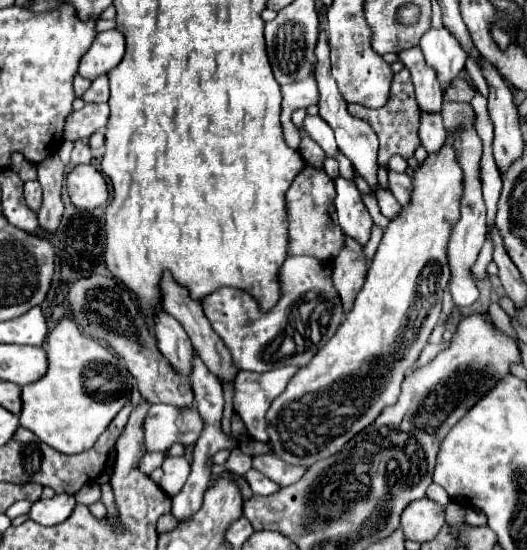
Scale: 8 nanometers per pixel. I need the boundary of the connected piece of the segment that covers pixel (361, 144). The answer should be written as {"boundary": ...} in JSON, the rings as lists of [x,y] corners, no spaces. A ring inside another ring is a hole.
{"boundary":[[[323,29],[319,31],[321,35],[319,35],[319,43],[317,43],[317,49],[315,49],[315,55],[317,55],[317,67],[315,67],[315,75],[317,75],[317,83],[319,83],[319,93],[321,93],[321,101],[319,101],[319,117],[323,117],[327,123],[329,123],[329,127],[335,131],[335,139],[337,139],[337,145],[339,145],[339,151],[353,163],[353,167],[355,167],[355,171],[369,183],[369,187],[373,189],[373,193],[375,193],[375,189],[377,189],[377,185],[379,185],[379,181],[377,181],[377,169],[379,169],[379,165],[377,165],[377,149],[379,149],[379,141],[377,141],[377,135],[375,135],[375,131],[363,121],[363,119],[357,119],[357,117],[353,117],[353,115],[349,115],[347,113],[347,101],[341,97],[341,93],[339,93],[339,89],[337,89],[337,83],[335,83],[335,79],[331,77],[331,65],[329,65],[329,45],[327,45],[327,37],[325,37],[325,33],[323,33]]]}

